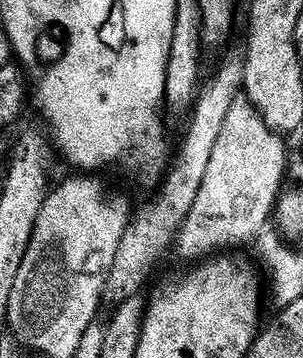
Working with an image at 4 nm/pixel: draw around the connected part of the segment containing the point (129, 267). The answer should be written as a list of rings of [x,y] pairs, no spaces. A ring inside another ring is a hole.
[[[241,50],[230,52],[216,73],[199,88],[190,111],[189,123],[178,149],[157,190],[158,195],[137,216],[124,227],[114,262],[104,283],[103,302],[110,307],[117,306],[123,299],[139,294],[152,267],[159,261],[164,251],[169,249],[178,228],[192,207],[192,202],[200,188],[200,181],[206,170],[210,152],[218,138],[226,112],[235,95],[241,92],[244,79],[244,56]]]

